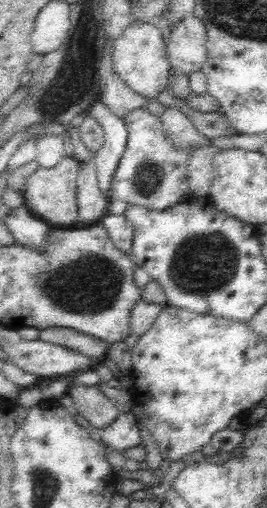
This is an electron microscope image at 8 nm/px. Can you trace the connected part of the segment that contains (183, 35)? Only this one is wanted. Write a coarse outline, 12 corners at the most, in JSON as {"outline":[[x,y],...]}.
{"outline":[[183,18],[171,28],[170,66],[187,75],[208,56],[206,28]]}

